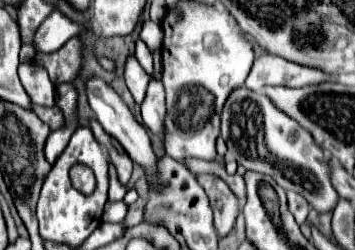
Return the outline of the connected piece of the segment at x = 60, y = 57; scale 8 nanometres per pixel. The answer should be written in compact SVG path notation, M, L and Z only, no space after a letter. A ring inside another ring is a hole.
M73 37L55 53L39 53L35 55L35 63L49 71L49 77L55 85L73 81L81 65L81 41Z

